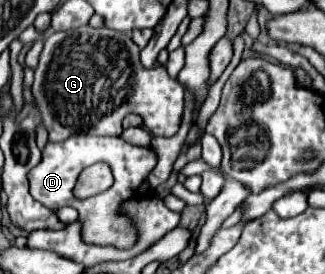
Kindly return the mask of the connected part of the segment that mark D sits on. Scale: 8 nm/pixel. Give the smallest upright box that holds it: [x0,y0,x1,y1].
[29,135,157,247]

